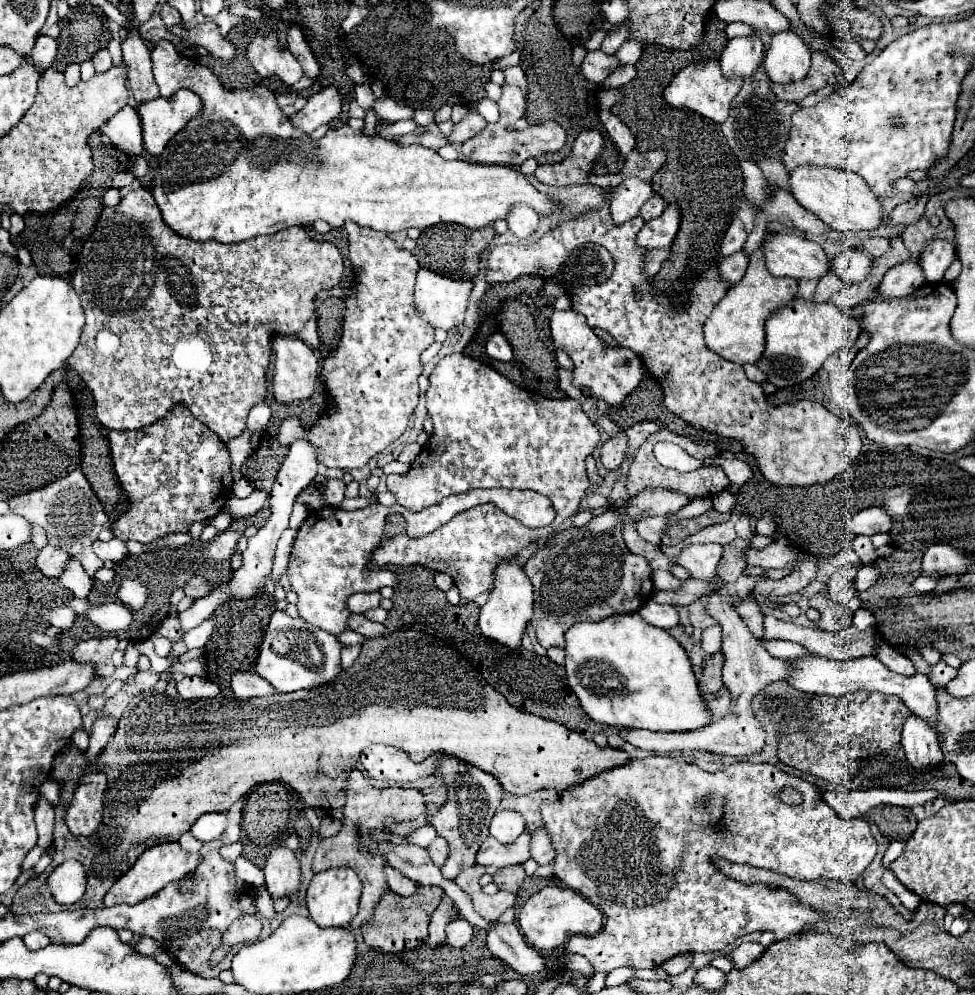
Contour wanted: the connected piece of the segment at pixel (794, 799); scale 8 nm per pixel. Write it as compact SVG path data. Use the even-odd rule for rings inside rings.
M784 788L784 790L780 792L780 800L782 800L784 804L796 806L796 804L800 804L800 802L802 802L802 794L800 794L800 792L796 792L794 788Z

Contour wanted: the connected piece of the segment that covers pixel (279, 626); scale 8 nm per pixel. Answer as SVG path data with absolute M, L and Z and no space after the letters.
M274 610L268 620L264 640L260 644L260 654L252 670L268 680L276 688L276 692L314 688L330 682L334 676L340 674L340 650L342 644L336 640L336 636L314 628L300 618L292 618L284 610Z

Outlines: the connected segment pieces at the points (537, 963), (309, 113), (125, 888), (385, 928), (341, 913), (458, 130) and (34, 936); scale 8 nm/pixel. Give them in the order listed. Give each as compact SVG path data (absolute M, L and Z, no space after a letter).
M492 922L486 940L490 952L512 966L512 970L516 970L520 976L540 974L546 970L544 954L528 946L524 934L516 928L516 924Z
M326 86L308 98L306 106L290 118L290 122L306 134L312 134L318 126L330 124L340 116L340 94L334 86Z
M178 842L154 846L154 848L146 850L136 860L136 864L118 882L114 882L114 886L104 896L104 906L114 906L114 904L130 904L130 906L134 906L134 904L142 902L142 900L154 896L166 884L170 884L170 882L180 880L182 876L186 876L190 870L194 870L200 864L200 860L202 860L202 856L198 852L190 854L190 852L182 850Z
M434 885L418 886L416 892L408 898L402 898L396 892L386 890L386 894L382 896L382 902L378 902L378 906L374 910L378 914L374 916L374 920L370 924L366 924L362 928L364 942L370 948L380 948L384 952L404 952L404 950L418 948L428 938L430 916L434 912L434 908L438 906L443 894L444 890Z
M350 868L316 874L308 886L310 918L322 926L348 926L358 912L362 882Z
M470 106L466 118L454 126L454 132L450 134L450 142L462 144L462 142L466 142L468 138L476 136L478 132L482 132L482 128L486 128L486 124L488 124L488 122L474 110L474 106Z
M30 932L30 934L24 936L24 942L26 942L26 946L28 946L30 950L40 950L40 948L44 948L44 946L50 944L50 938L46 938L46 936L40 934L40 932Z

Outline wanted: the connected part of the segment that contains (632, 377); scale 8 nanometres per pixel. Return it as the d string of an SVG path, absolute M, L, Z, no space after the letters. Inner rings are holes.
M554 310L554 314L550 316L550 330L552 330L552 340L556 348L564 350L576 364L574 384L586 390L590 396L606 400L612 406L618 406L624 402L626 394L630 394L644 378L640 358L626 348L604 346L604 342L586 324L586 318L582 318L582 314L574 310L564 310L564 312Z

